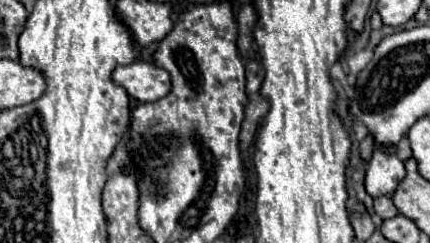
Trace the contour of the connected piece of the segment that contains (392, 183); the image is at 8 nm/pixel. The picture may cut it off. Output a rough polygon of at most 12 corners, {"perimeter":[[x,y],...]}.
{"perimeter":[[379,145],[365,175],[371,197],[395,193],[405,177],[397,147]]}

